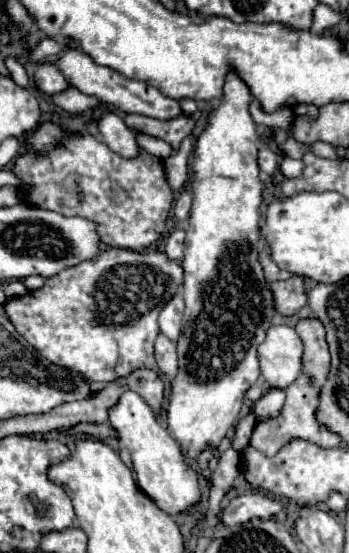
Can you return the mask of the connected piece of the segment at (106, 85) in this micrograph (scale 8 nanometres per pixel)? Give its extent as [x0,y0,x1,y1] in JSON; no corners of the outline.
[31,39,183,119]

